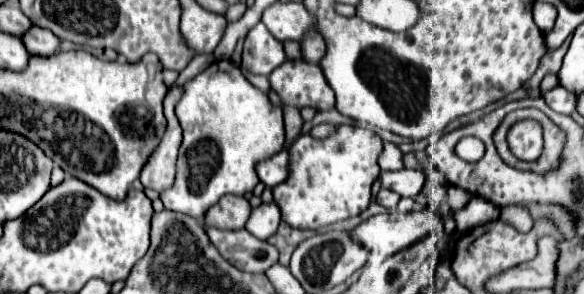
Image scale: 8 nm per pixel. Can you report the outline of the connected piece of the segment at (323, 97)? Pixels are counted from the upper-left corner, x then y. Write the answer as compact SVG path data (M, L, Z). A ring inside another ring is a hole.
M286 60L284 66L278 66L272 74L270 74L270 86L280 94L280 98L284 100L286 108L284 108L284 126L285 126L285 143L286 148L294 142L294 138L300 135L303 126L303 119L298 110L302 106L312 106L316 110L330 110L334 108L334 94L332 88L328 86L328 82L324 82L324 74L320 70L320 66L314 66L310 62L304 60Z

